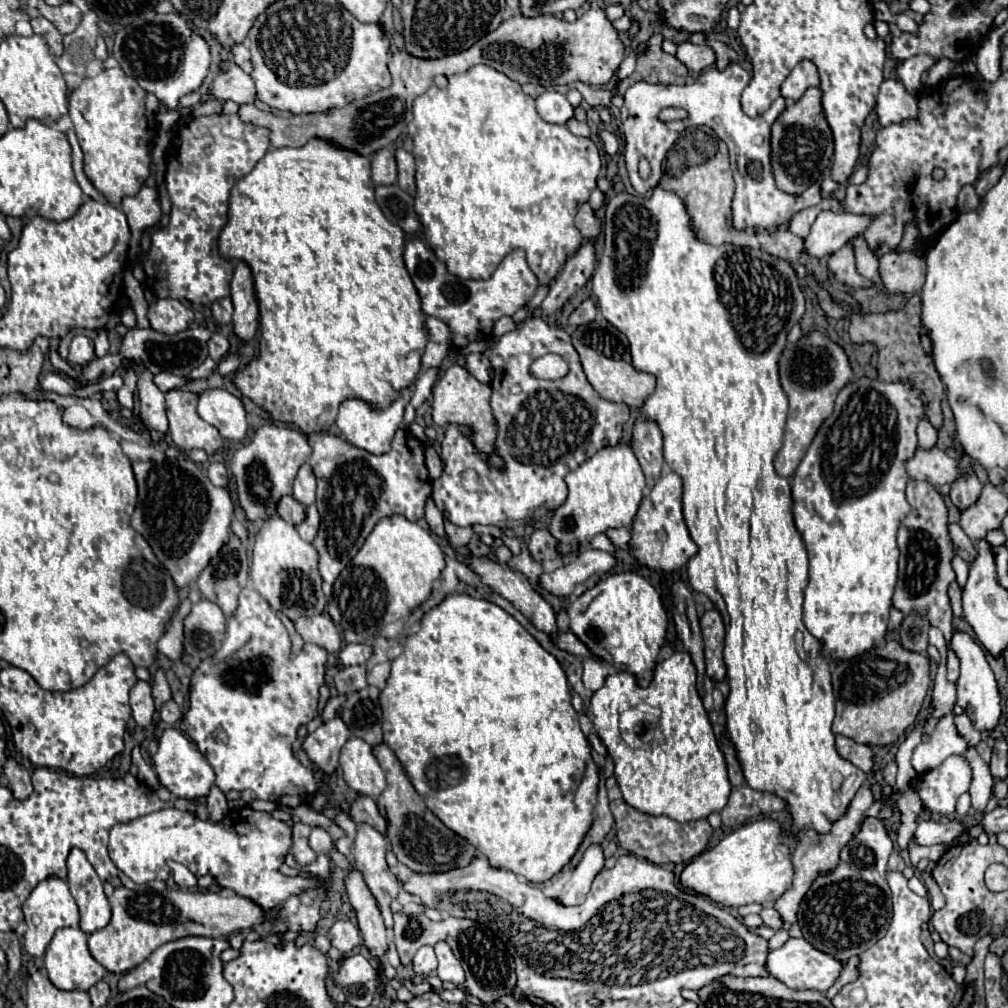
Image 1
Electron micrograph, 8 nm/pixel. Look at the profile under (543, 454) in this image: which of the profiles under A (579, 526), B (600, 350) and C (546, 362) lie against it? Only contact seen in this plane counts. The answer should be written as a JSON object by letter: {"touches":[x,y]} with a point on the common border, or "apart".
{"A":{"touches":[576,469]},"B":{"touches":[587,376]},"C":{"touches":[550,379]}}

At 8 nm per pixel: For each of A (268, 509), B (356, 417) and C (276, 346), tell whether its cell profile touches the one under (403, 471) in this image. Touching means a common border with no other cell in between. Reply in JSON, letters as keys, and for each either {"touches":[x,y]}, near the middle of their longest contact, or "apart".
{"A":{"touches":[310,448]},"B":{"touches":[364,449]},"C":{"touches":[318,432]}}

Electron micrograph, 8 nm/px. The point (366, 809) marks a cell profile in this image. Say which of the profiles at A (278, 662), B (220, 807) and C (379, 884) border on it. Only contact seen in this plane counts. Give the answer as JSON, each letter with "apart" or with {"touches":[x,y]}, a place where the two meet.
{"A":"apart","B":"apart","C":{"touches":[374,828]}}

